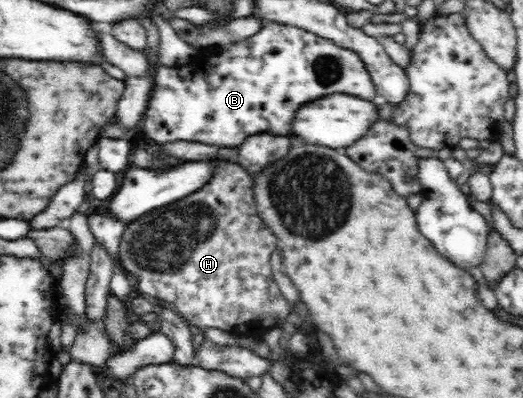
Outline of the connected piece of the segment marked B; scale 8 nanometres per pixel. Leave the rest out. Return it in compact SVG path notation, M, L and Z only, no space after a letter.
M277 21L265 24L265 26L259 28L254 35L247 36L247 38L243 39L243 42L231 42L231 46L229 46L227 50L221 50L221 52L219 52L219 64L217 64L217 66L211 66L211 68L207 70L207 86L205 86L205 72L199 72L197 70L197 74L184 74L183 76L179 76L175 68L158 65L155 67L153 81L154 84L152 85L151 92L149 92L146 112L143 120L141 120L140 132L144 134L146 138L158 144L172 143L175 141L201 141L203 144L217 145L217 147L239 148L247 136L256 135L259 132L267 131L275 136L289 135L295 114L307 104L307 102L322 99L331 93L351 93L351 96L358 96L361 97L361 99L367 99L373 102L379 101L375 85L367 72L366 64L364 64L358 53L351 51L351 48L339 47L339 44L333 43L331 39L325 39L325 37L315 35L315 33L311 33L311 31L305 31L305 29L293 27L293 25L277 23Z

